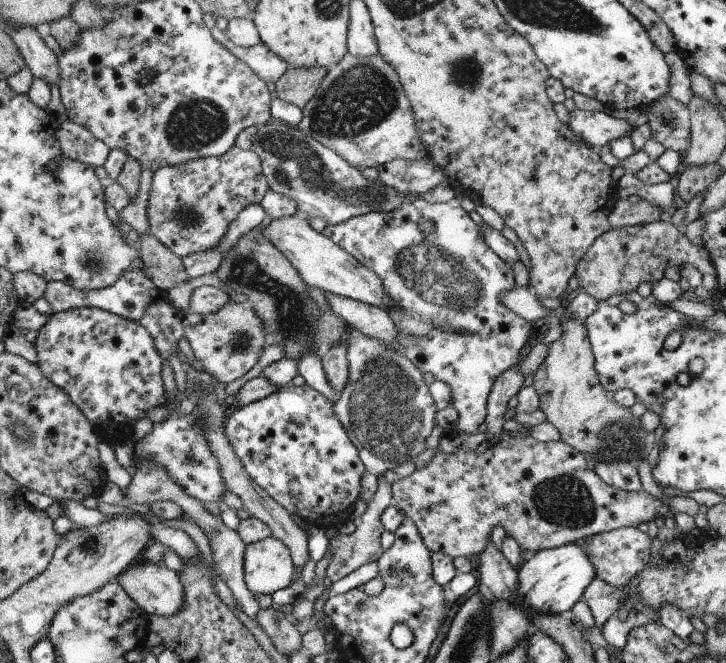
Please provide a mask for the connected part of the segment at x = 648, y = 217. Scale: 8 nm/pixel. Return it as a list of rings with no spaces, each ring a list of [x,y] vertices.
[[[627,199],[618,200],[612,212],[607,215],[610,229],[622,229],[635,225],[644,225],[667,217],[664,211],[656,209],[643,199],[631,204]]]

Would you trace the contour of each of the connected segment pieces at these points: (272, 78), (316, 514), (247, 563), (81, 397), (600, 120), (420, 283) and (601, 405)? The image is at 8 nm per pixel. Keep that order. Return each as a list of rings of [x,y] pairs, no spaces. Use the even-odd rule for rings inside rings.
[[[216,26],[210,29],[210,33],[221,46],[239,57],[261,80],[264,80],[264,83],[276,83],[290,68],[282,58],[272,53],[263,43],[243,48],[235,46],[229,41],[225,32]]]
[[[306,384],[292,385],[280,387],[278,391],[275,391],[267,398],[252,402],[247,406],[238,407],[238,410],[232,414],[229,418],[226,418],[223,426],[223,432],[228,438],[236,457],[240,460],[244,471],[248,474],[249,478],[265,493],[269,495],[277,504],[280,504],[289,514],[295,514],[300,518],[303,518],[308,525],[315,525],[317,528],[326,530],[332,527],[334,522],[338,522],[338,516],[344,514],[352,504],[359,498],[360,482],[365,474],[366,470],[364,464],[360,461],[358,450],[352,445],[349,440],[347,431],[340,423],[340,420],[334,415],[332,411],[333,404],[327,402],[326,398],[322,397],[320,392],[313,390]]]
[[[275,537],[246,545],[243,578],[254,595],[272,595],[287,588],[294,570],[288,548]]]
[[[83,307],[54,313],[39,330],[35,348],[38,354],[36,364],[40,371],[55,386],[71,396],[71,400],[84,412],[87,420],[101,426],[102,432],[117,434],[125,430],[130,436],[135,420],[148,417],[146,411],[166,404],[166,392],[162,381],[163,360],[154,347],[152,336],[139,324],[101,310],[99,307]]]
[[[578,108],[570,112],[567,126],[576,137],[592,148],[601,148],[613,139],[630,136],[635,128],[604,112],[587,112]]]
[[[418,198],[412,200],[410,203],[403,203],[398,209],[389,212],[376,212],[356,216],[342,222],[338,225],[327,225],[321,232],[326,238],[330,238],[335,244],[338,244],[343,250],[346,250],[349,254],[352,254],[353,258],[356,258],[361,264],[369,267],[383,282],[383,288],[385,294],[392,298],[393,308],[388,312],[393,324],[398,330],[397,338],[395,342],[386,343],[394,351],[401,353],[405,358],[408,358],[413,366],[416,366],[423,374],[432,374],[436,381],[443,381],[452,390],[452,400],[450,405],[456,409],[458,413],[458,421],[455,425],[455,429],[465,432],[466,434],[477,434],[478,428],[482,422],[485,421],[487,416],[487,401],[490,395],[492,386],[506,370],[509,370],[512,366],[515,366],[520,362],[525,345],[527,345],[528,339],[531,335],[531,331],[535,323],[528,323],[527,320],[511,312],[506,306],[500,304],[498,296],[502,292],[512,290],[516,284],[514,279],[514,272],[512,266],[504,263],[490,248],[487,243],[481,238],[480,228],[476,225],[467,214],[466,210],[460,206],[454,205],[452,202],[446,203],[428,203],[423,199]],[[425,218],[431,220],[434,223],[434,232],[431,234],[423,234],[418,229],[418,222]]]
[[[569,317],[561,321],[561,325],[562,337],[549,344],[546,359],[534,374],[533,388],[539,397],[539,410],[544,412],[546,421],[558,430],[560,440],[572,446],[578,453],[588,454],[596,461],[607,464],[629,461],[638,466],[639,459],[646,456],[644,448],[647,433],[641,428],[641,418],[636,418],[630,407],[621,406],[612,398],[608,398],[608,391],[602,387],[595,370],[595,357],[583,321]]]

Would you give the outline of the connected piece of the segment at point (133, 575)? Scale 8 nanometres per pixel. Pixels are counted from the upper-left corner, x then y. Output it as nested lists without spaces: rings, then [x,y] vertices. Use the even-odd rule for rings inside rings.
[[[142,562],[134,567],[129,566],[129,570],[116,577],[115,580],[124,588],[128,597],[140,606],[147,617],[170,617],[172,614],[176,615],[183,608],[185,593],[179,574],[164,564],[154,565]]]

